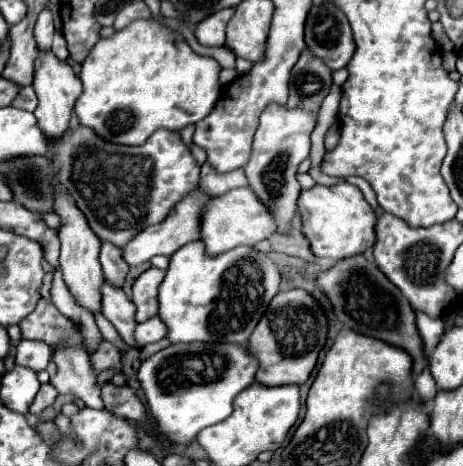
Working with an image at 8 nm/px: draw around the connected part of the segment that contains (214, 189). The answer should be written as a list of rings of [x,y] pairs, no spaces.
[[[208,161],[202,165],[202,175],[200,175],[200,187],[208,191],[210,195],[224,195],[234,187],[244,187],[248,185],[248,179],[242,169],[234,169],[230,173],[218,173]]]

